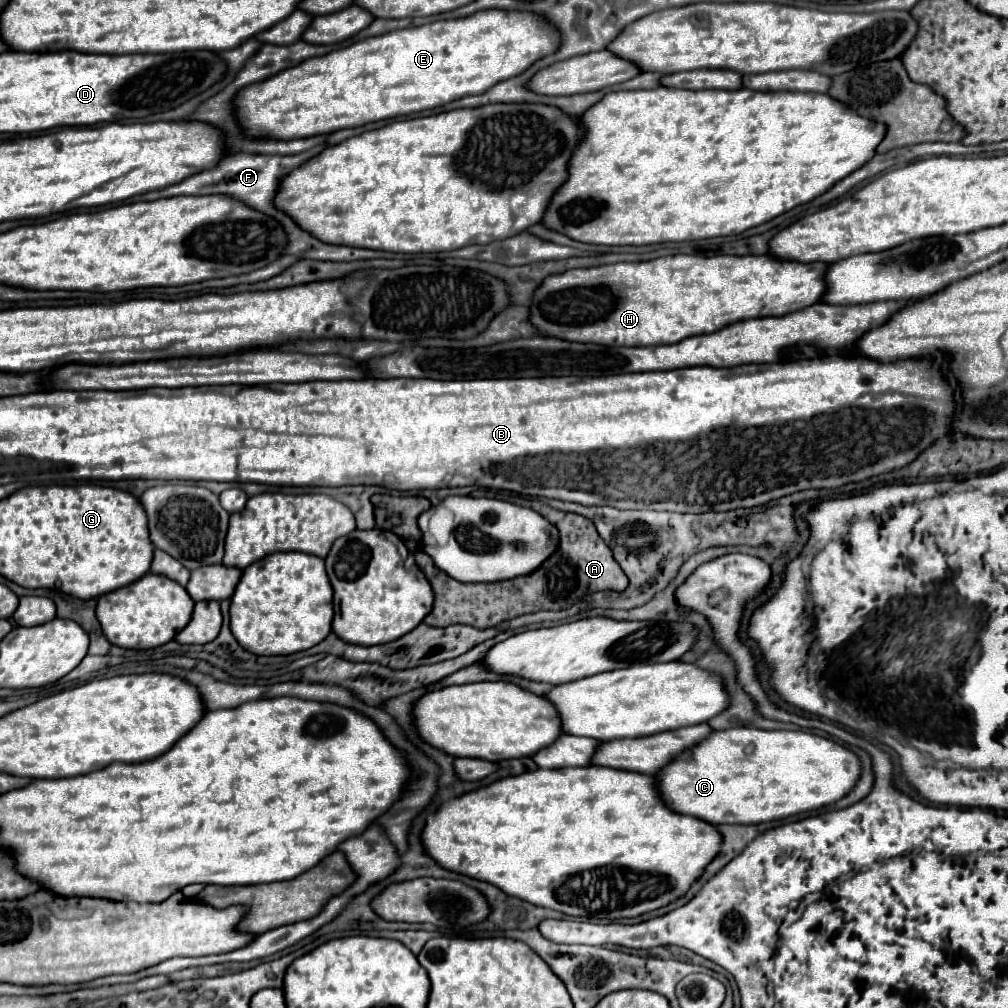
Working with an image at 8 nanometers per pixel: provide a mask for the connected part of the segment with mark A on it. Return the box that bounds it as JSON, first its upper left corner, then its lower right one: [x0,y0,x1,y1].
[414,497,628,629]

